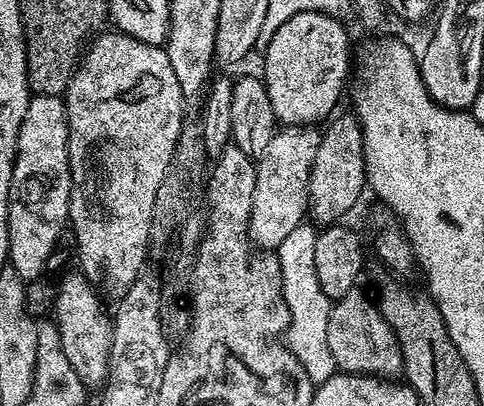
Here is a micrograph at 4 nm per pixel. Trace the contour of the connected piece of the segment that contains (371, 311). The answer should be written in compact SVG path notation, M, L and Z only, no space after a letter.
M362 289L350 291L345 293L345 297L334 300L326 326L326 336L333 361L340 372L349 375L374 375L384 381L391 381L403 375L403 358L395 331L389 325L389 321L385 321L385 317L379 312L372 296L370 299Z

